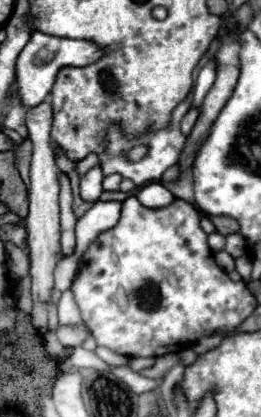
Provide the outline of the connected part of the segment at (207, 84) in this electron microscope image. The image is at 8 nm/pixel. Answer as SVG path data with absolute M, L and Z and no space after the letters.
M210 61L206 67L200 69L198 73L198 79L194 83L194 89L192 89L192 107L200 107L204 95L208 93L208 89L212 87L216 79L216 69L214 69L214 61Z

